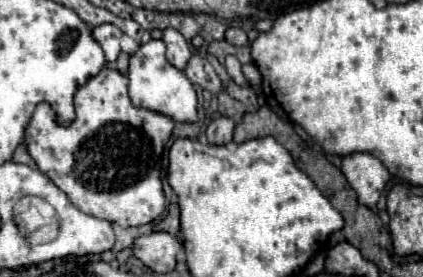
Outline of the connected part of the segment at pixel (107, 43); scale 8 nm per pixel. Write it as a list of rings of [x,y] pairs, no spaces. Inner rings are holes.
[[[101,24],[101,26],[93,28],[93,38],[103,48],[107,62],[115,62],[121,52],[121,46],[119,46],[121,30],[113,24]]]

